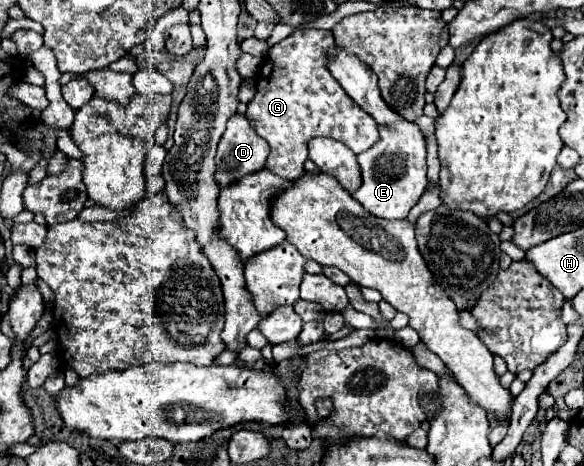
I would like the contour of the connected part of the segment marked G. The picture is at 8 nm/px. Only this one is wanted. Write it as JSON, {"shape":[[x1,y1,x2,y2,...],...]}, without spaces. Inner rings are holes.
{"shape":[[313,27,295,29,287,39,271,47,267,59,259,67,259,75,255,79,257,91,247,105,245,117,253,131,271,147,265,167,287,181,305,171,303,163,307,159,307,141,317,135,335,137,343,145,349,145,355,153,361,153,379,141,379,125,375,119,347,97,341,83,327,67,335,49,337,43,331,31]]}

